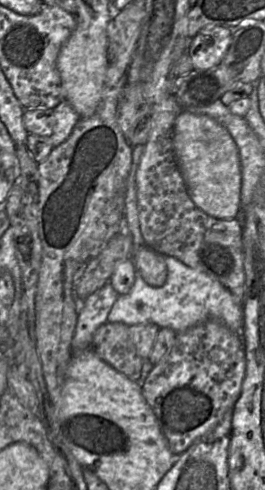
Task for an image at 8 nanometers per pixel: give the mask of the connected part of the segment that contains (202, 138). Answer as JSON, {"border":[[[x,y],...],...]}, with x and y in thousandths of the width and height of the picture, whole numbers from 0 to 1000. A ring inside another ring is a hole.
{"border":[[[687,224],[649,278],[668,335],[728,414],[819,447],[898,447],[909,435],[913,343],[898,300],[864,267],[781,235]]]}

